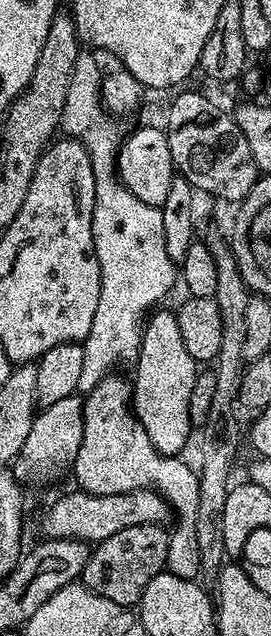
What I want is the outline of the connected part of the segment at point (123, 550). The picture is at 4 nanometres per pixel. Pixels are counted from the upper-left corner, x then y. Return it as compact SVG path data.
M142 524L117 530L117 534L112 534L92 547L89 562L85 562L81 583L89 590L109 598L109 602L131 608L138 605L141 594L145 594L145 586L149 586L155 575L168 567L170 550L171 540L166 527Z

